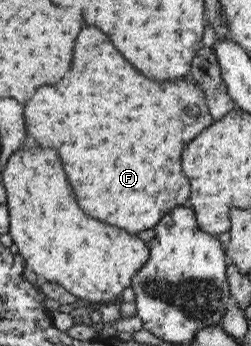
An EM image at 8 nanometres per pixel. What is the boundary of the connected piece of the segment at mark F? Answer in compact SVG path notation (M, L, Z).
M96 28L80 30L68 74L54 86L38 88L24 104L22 116L26 132L34 138L36 146L56 150L80 210L132 235L154 227L168 210L187 204L190 184L180 172L180 152L213 121L200 88L188 75L176 82L146 80Z

